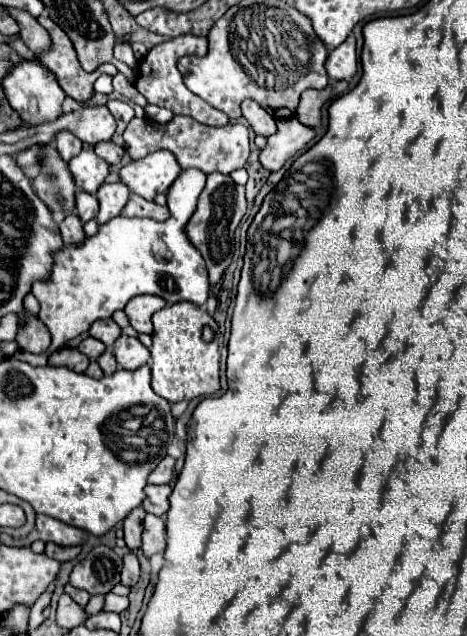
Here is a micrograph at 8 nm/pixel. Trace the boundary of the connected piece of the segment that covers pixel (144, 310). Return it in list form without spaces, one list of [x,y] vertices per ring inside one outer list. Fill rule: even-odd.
[[[135,296],[125,306],[125,314],[129,316],[131,326],[137,332],[151,334],[153,332],[151,316],[153,316],[153,312],[157,312],[157,310],[161,310],[165,306],[167,306],[167,302],[163,302],[163,298],[155,298],[155,296]]]

